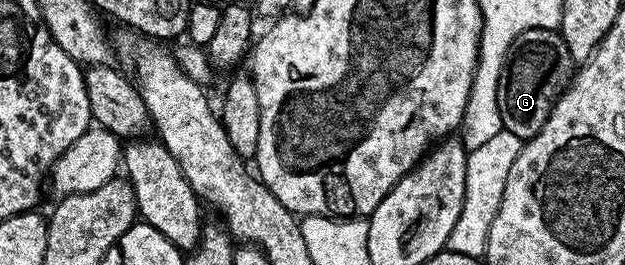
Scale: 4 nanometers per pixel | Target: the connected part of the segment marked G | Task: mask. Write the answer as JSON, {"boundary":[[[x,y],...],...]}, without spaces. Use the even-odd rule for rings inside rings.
{"boundary":[[[537,27],[520,33],[520,37],[516,37],[516,41],[510,47],[510,54],[506,56],[506,64],[500,73],[498,100],[500,101],[500,117],[505,131],[516,133],[516,137],[520,137],[523,141],[536,137],[536,133],[540,133],[540,129],[544,129],[544,121],[548,121],[554,104],[558,102],[563,91],[569,87],[575,71],[576,62],[570,56],[568,45],[557,30],[549,31],[543,27]]]}

